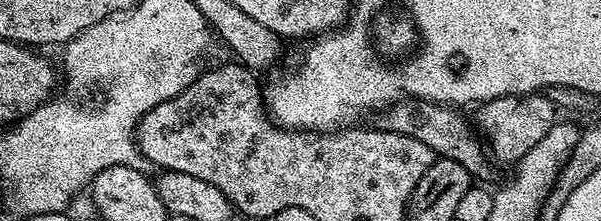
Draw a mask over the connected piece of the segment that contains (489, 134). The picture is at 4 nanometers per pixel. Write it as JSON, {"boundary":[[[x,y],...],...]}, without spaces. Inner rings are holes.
{"boundary":[[[544,93],[515,97],[507,95],[492,99],[489,103],[481,103],[475,111],[475,126],[479,134],[490,144],[491,158],[497,164],[498,162],[518,164],[520,159],[526,157],[526,153],[530,153],[530,149],[534,149],[534,145],[538,145],[538,141],[542,141],[542,137],[546,137],[546,133],[550,133],[552,126],[558,122],[558,110]]]}

